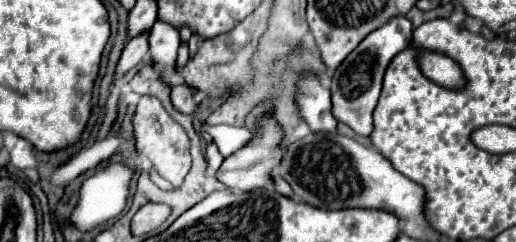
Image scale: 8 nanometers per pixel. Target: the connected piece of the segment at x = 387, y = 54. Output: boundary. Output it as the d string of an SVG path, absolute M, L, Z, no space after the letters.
M398 16L386 22L384 26L376 28L370 32L360 46L340 64L332 78L332 114L336 116L338 122L346 122L356 134L370 136L370 126L372 126L372 112L380 96L382 88L382 76L390 60L404 48L412 46L412 24L408 18Z

